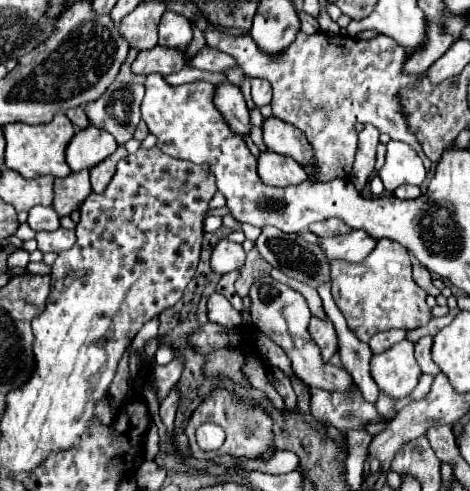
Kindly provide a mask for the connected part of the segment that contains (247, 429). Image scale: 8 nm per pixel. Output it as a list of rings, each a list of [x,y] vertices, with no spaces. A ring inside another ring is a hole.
[[[218,389],[214,391],[212,397],[208,397],[190,417],[188,425],[186,425],[186,437],[188,437],[188,445],[190,451],[196,459],[216,459],[222,455],[232,455],[232,457],[270,457],[274,451],[272,445],[272,421],[270,417],[262,411],[262,409],[252,409],[250,405],[238,403],[230,393]],[[202,423],[216,423],[226,431],[226,441],[218,451],[202,451],[196,445],[194,439],[194,431],[202,425]]]

